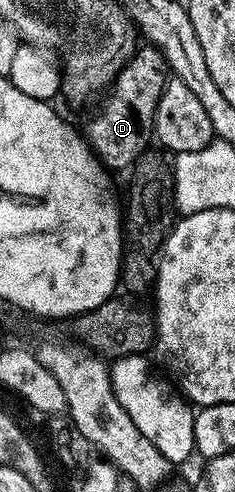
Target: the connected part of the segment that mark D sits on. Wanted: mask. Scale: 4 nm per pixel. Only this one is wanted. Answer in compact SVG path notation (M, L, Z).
M153 46L145 47L139 47L118 71L112 87L105 93L107 96L102 109L98 116L87 122L84 131L84 139L90 145L91 152L110 170L130 168L143 155L141 152L145 150L146 143L152 140L154 110L166 85L168 69L161 50Z

